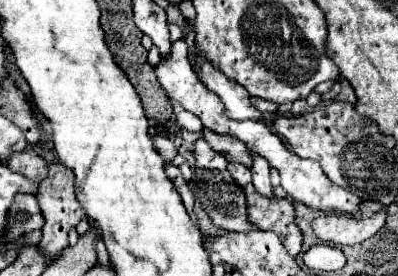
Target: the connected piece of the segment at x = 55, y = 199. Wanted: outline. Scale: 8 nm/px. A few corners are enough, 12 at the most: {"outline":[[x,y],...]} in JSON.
{"outline":[[60,161],[36,197],[46,219],[40,247],[50,259],[84,219],[74,175]]}

